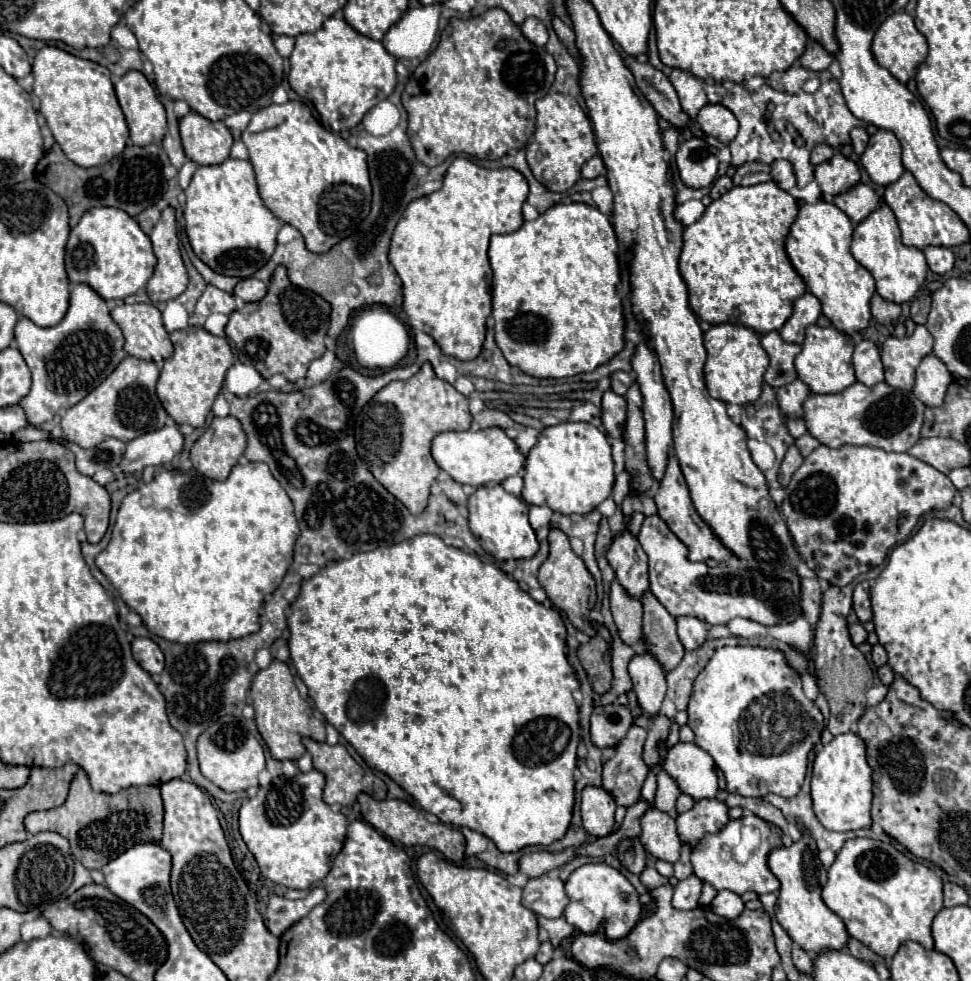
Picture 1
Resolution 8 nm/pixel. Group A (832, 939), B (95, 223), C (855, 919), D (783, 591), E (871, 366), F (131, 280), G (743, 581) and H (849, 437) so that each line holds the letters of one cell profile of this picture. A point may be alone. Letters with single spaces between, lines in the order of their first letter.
A
B F
C
D G
E
H

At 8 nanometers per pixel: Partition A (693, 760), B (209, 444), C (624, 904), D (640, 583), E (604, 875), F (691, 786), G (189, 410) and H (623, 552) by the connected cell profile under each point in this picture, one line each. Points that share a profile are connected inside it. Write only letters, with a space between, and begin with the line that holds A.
A F
B
C E
D H
G

